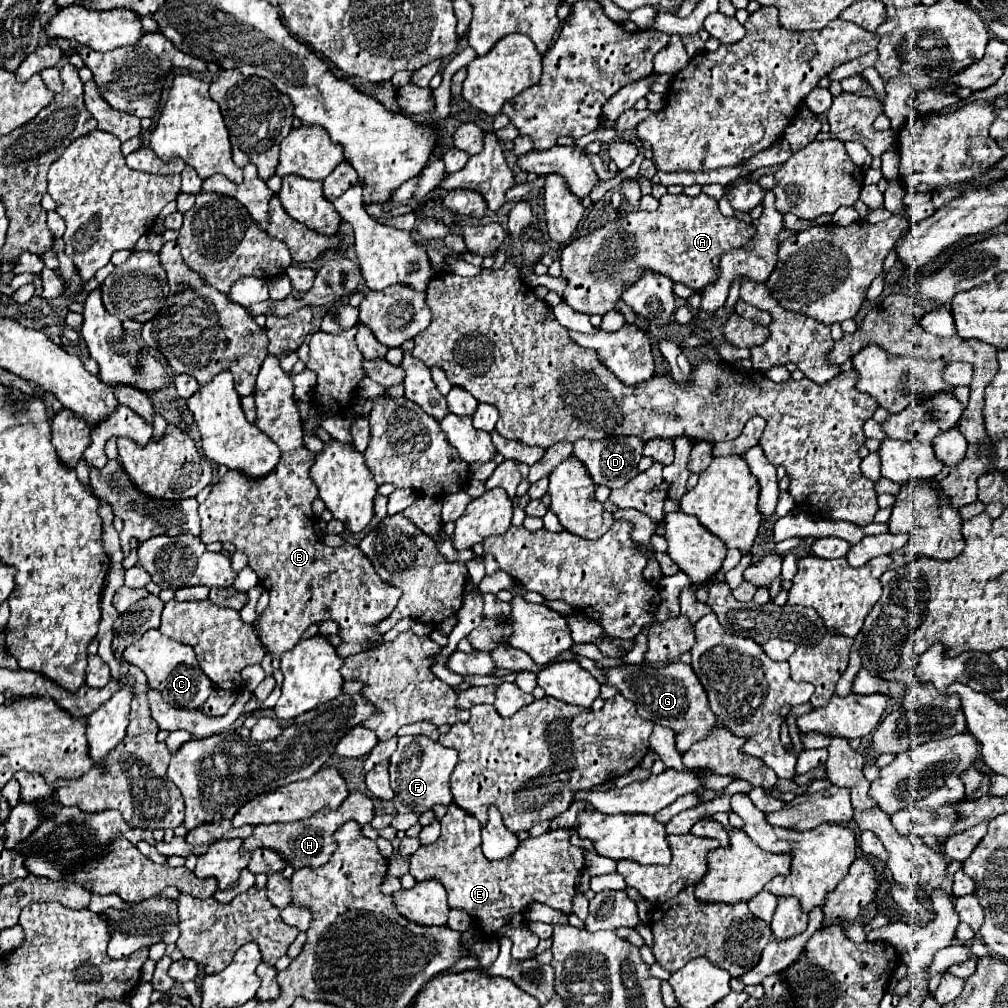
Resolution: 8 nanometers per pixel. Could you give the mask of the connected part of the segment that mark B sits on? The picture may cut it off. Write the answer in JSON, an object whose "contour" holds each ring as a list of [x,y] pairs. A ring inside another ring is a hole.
{"contour":[[[267,356],[261,372],[257,376],[257,388],[255,388],[255,402],[257,402],[257,420],[255,424],[281,448],[281,460],[277,468],[259,480],[247,478],[245,474],[237,470],[229,470],[223,478],[219,478],[217,484],[213,484],[211,494],[207,500],[199,506],[201,516],[201,540],[203,544],[209,542],[233,542],[239,552],[245,552],[249,556],[249,568],[253,568],[259,576],[259,584],[269,592],[271,602],[267,610],[261,616],[259,624],[259,636],[263,646],[275,654],[281,656],[283,652],[291,650],[299,640],[301,634],[319,620],[333,620],[339,624],[339,636],[341,644],[337,646],[337,656],[347,658],[365,650],[371,650],[383,642],[383,634],[377,632],[377,622],[389,618],[393,608],[397,606],[401,598],[401,590],[385,584],[379,574],[375,572],[369,558],[351,544],[343,544],[339,548],[331,548],[323,544],[321,536],[315,534],[315,522],[317,518],[311,512],[311,504],[317,498],[319,490],[315,482],[309,478],[309,470],[313,466],[313,452],[305,448],[303,442],[303,420],[299,414],[299,408],[293,398],[293,384],[287,372],[281,370],[279,358]]]}

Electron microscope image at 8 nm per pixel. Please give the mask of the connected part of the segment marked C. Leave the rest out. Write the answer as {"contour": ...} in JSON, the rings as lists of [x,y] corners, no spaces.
{"contour":[[[147,630],[137,644],[129,646],[123,652],[123,660],[143,670],[143,674],[147,676],[149,688],[159,690],[165,702],[169,702],[173,708],[199,708],[213,692],[213,684],[201,672],[193,648],[163,636],[159,630]]]}

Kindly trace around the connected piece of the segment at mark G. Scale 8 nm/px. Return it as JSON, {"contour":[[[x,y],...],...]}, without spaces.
{"contour":[[[683,662],[667,664],[667,666],[625,664],[615,668],[605,668],[603,672],[611,686],[615,686],[627,700],[633,700],[641,718],[653,720],[655,724],[667,726],[675,732],[679,754],[685,754],[689,746],[707,738],[711,730],[717,726],[717,716],[709,710],[707,694],[689,664]]]}

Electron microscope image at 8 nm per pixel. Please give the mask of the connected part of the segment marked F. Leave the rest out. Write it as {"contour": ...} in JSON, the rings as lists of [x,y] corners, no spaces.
{"contour":[[[403,736],[403,738],[399,738],[397,750],[389,758],[391,788],[395,790],[395,798],[393,798],[395,810],[401,814],[407,814],[407,812],[423,814],[437,804],[449,806],[453,802],[449,778],[451,778],[455,764],[457,764],[457,752],[441,746],[439,742],[433,742],[427,736]]]}

